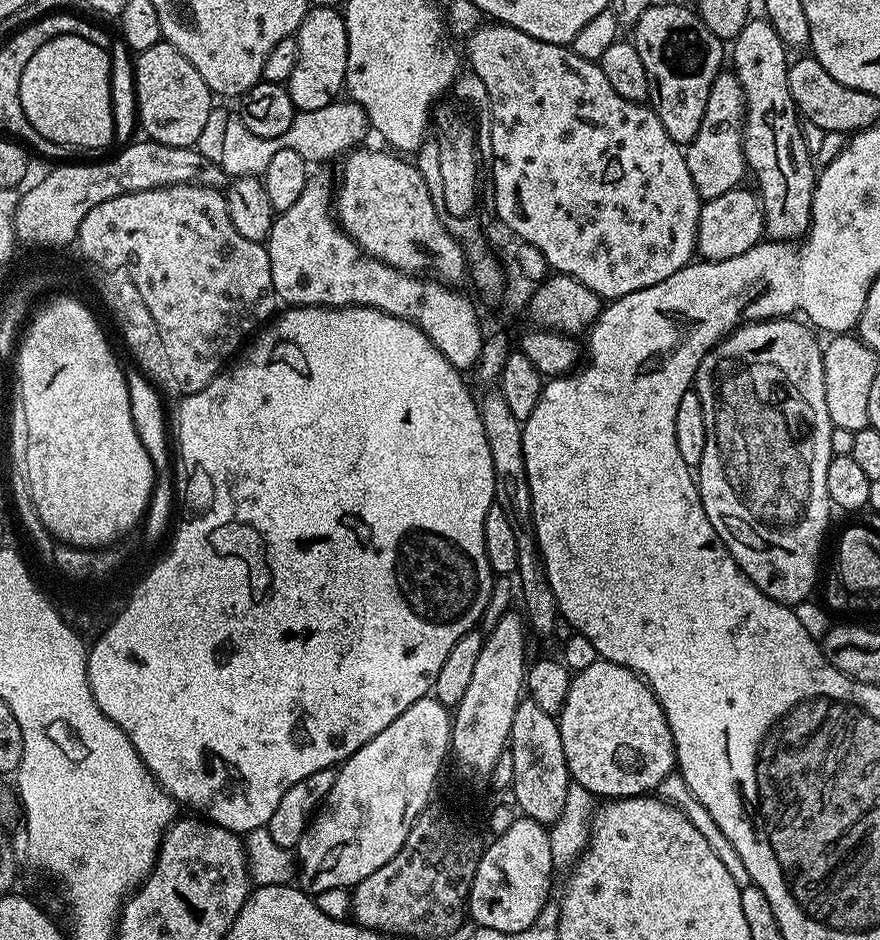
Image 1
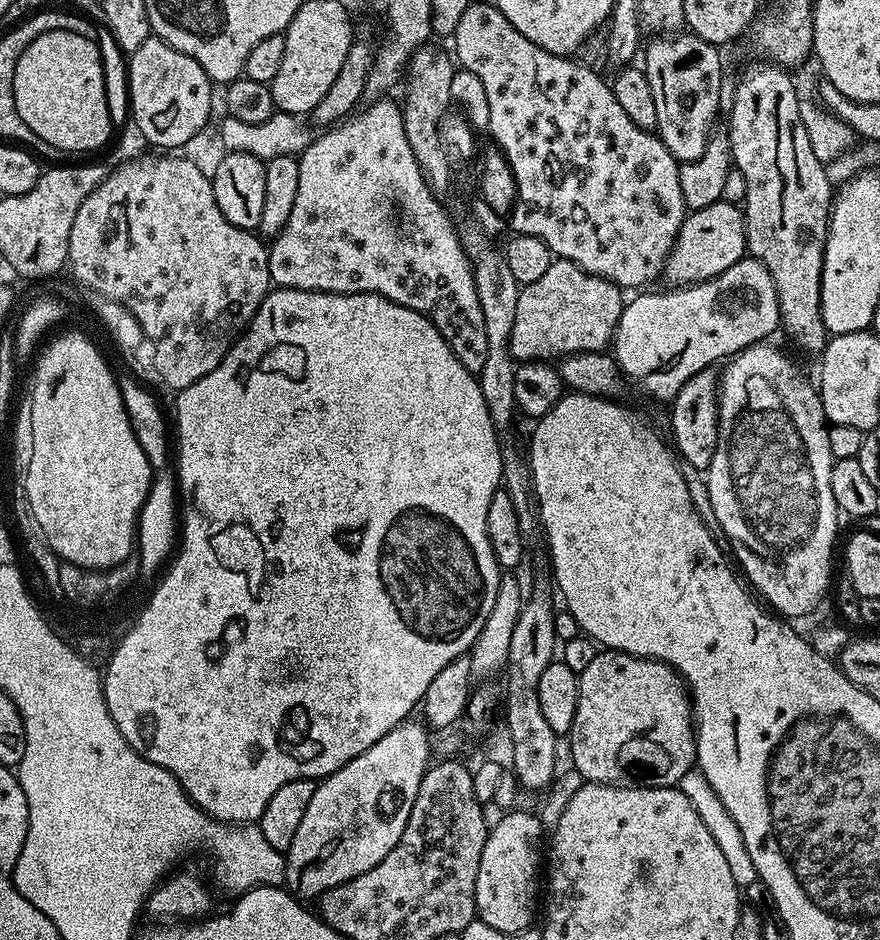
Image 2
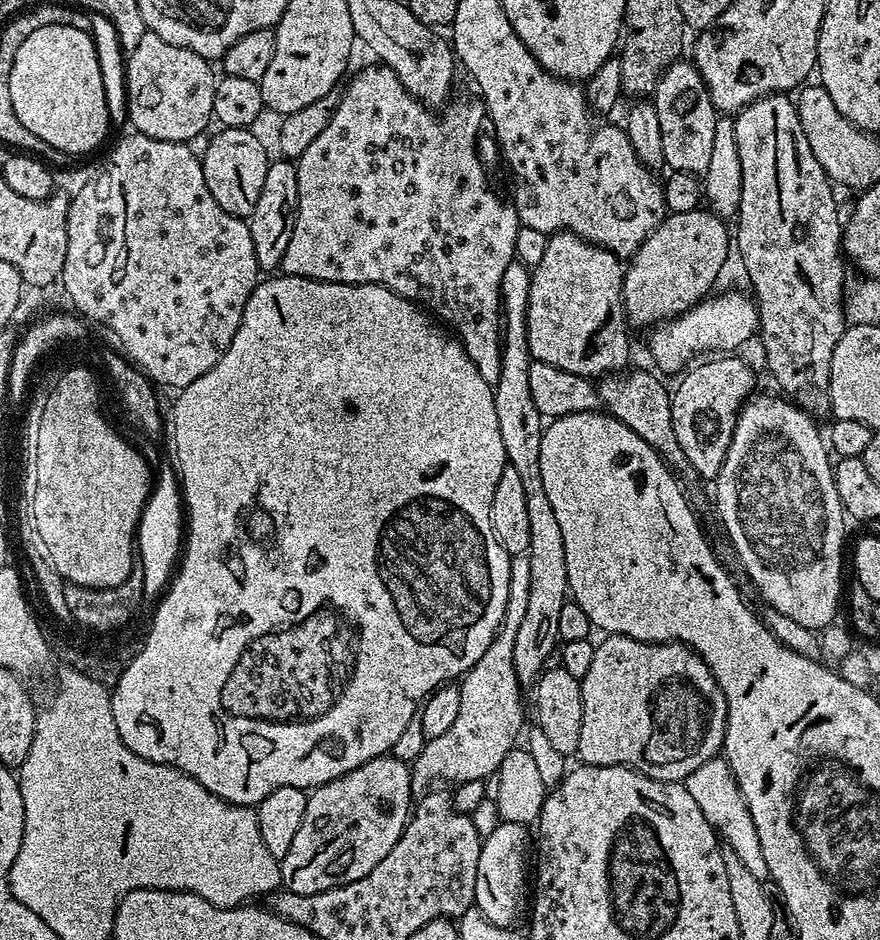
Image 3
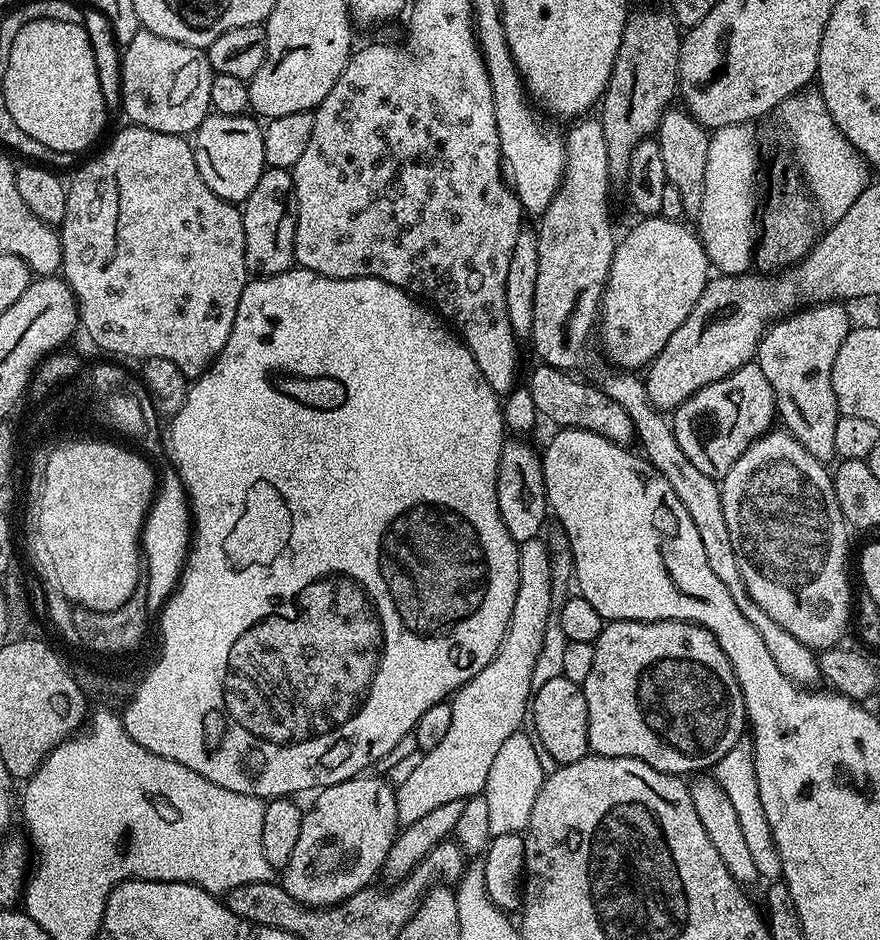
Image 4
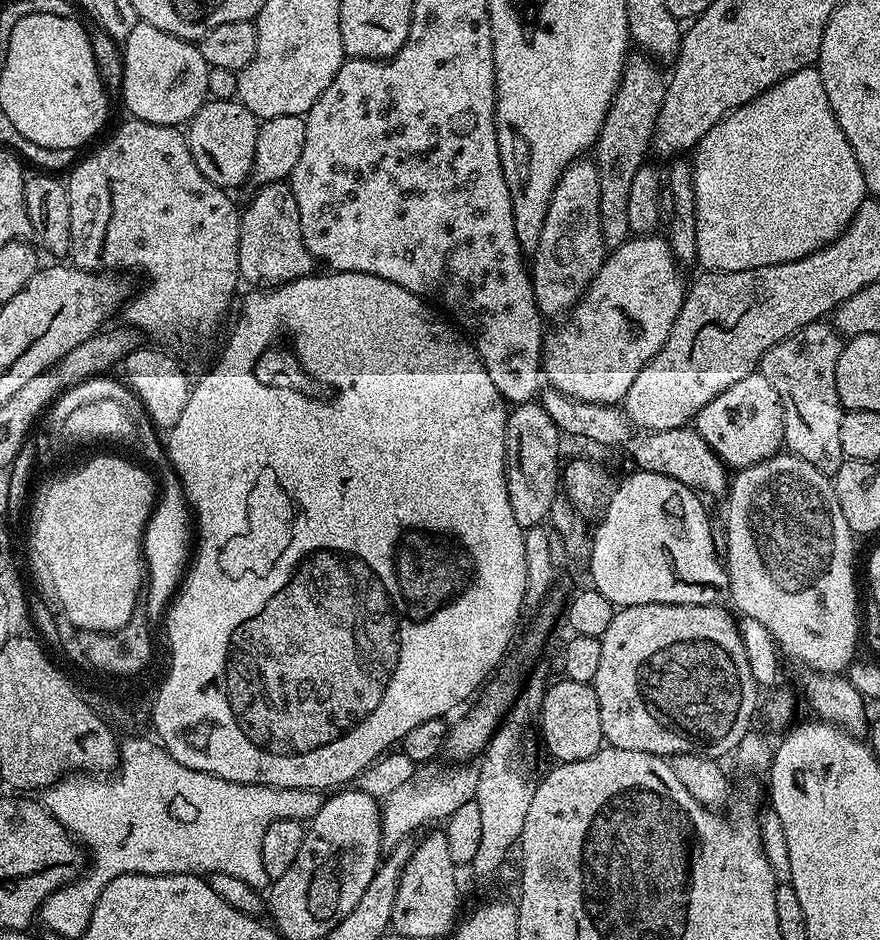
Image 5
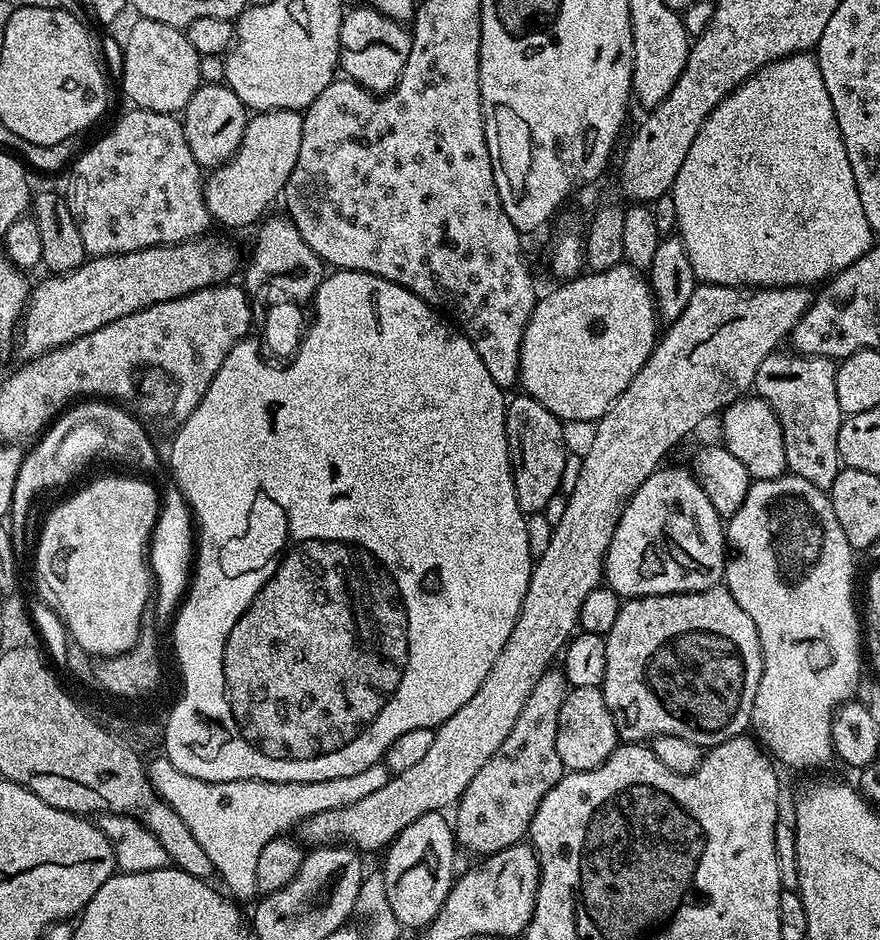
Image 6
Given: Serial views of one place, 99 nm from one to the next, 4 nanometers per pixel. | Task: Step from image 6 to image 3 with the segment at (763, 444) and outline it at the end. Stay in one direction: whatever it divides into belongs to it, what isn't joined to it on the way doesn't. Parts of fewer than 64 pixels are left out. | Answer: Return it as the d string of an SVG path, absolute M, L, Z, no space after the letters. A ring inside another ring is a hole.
M720 354L705 359L708 360L705 364L697 363L689 367L679 377L680 385L671 389L674 434L678 434L678 446L682 446L682 454L686 454L688 464L694 466L696 476L708 482L715 481L722 470L722 462L730 450L736 419L753 395L752 387L756 384L751 366L738 357L736 354Z

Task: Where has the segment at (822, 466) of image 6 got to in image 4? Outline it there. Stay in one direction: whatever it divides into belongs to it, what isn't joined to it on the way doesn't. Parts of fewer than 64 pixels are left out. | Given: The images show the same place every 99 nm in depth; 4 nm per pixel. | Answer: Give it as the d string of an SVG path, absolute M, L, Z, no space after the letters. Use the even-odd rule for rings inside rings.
M829 302L826 304L813 304L807 308L799 309L783 320L777 320L775 324L769 324L764 331L764 337L760 339L760 345L756 347L755 363L760 365L762 374L766 374L766 382L776 391L776 411L779 423L794 439L807 450L814 454L814 458L821 462L828 462L836 456L834 446L834 430L838 426L840 411L838 402L834 398L834 382L832 371L834 370L834 358L838 358L838 346L846 342L848 333L854 327L854 321L848 317L848 312L843 303Z

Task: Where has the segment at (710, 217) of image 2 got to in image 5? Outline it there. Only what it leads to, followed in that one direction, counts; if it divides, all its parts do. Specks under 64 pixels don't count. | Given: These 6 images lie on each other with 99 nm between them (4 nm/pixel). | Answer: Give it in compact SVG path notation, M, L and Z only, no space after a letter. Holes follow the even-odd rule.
M660 234L633 235L622 246L611 249L576 307L567 313L565 324L553 332L551 329L544 337L542 376L547 387L582 402L619 405L634 378L638 378L638 370L649 364L658 350L662 350L678 318L678 310L682 310L686 280L680 277L680 268L681 265L672 257L667 239Z

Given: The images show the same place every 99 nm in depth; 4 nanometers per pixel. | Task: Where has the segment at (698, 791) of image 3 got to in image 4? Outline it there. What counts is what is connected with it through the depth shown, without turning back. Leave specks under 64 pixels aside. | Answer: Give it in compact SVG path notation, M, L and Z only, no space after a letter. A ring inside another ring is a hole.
M741 738L734 747L726 750L722 758L714 765L714 779L717 785L726 792L738 814L747 849L750 850L754 864L757 866L759 879L764 882L779 880L782 877L782 858L778 858L778 846L774 846L774 834L770 834L770 822L766 822L766 810L762 810L762 798L758 798L758 776L754 770L752 741Z

